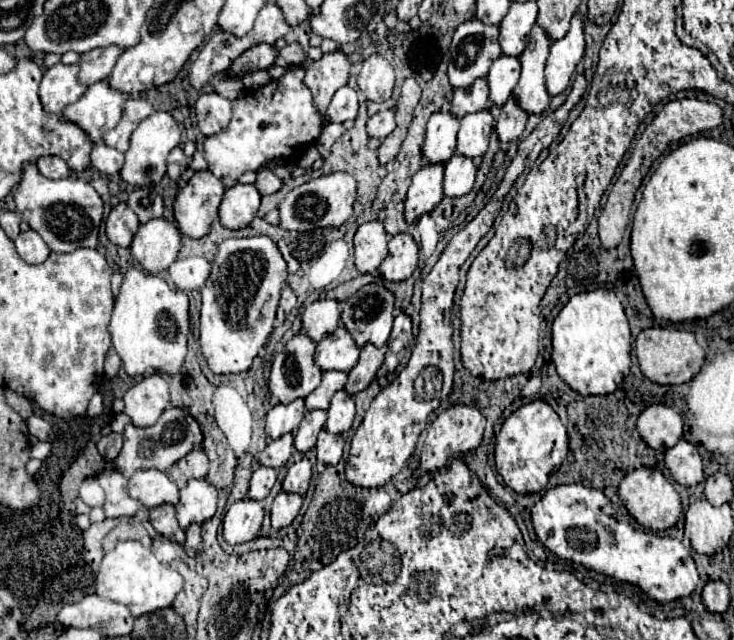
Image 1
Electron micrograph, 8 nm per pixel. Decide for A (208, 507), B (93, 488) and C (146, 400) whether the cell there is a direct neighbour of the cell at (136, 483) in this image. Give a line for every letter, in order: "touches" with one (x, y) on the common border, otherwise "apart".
A: touches (179, 497)
B: apart
C: apart

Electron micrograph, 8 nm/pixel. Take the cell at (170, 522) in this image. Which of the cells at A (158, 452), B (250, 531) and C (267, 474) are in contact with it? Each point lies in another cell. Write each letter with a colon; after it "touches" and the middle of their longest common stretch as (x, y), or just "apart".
A: apart
B: apart
C: apart

